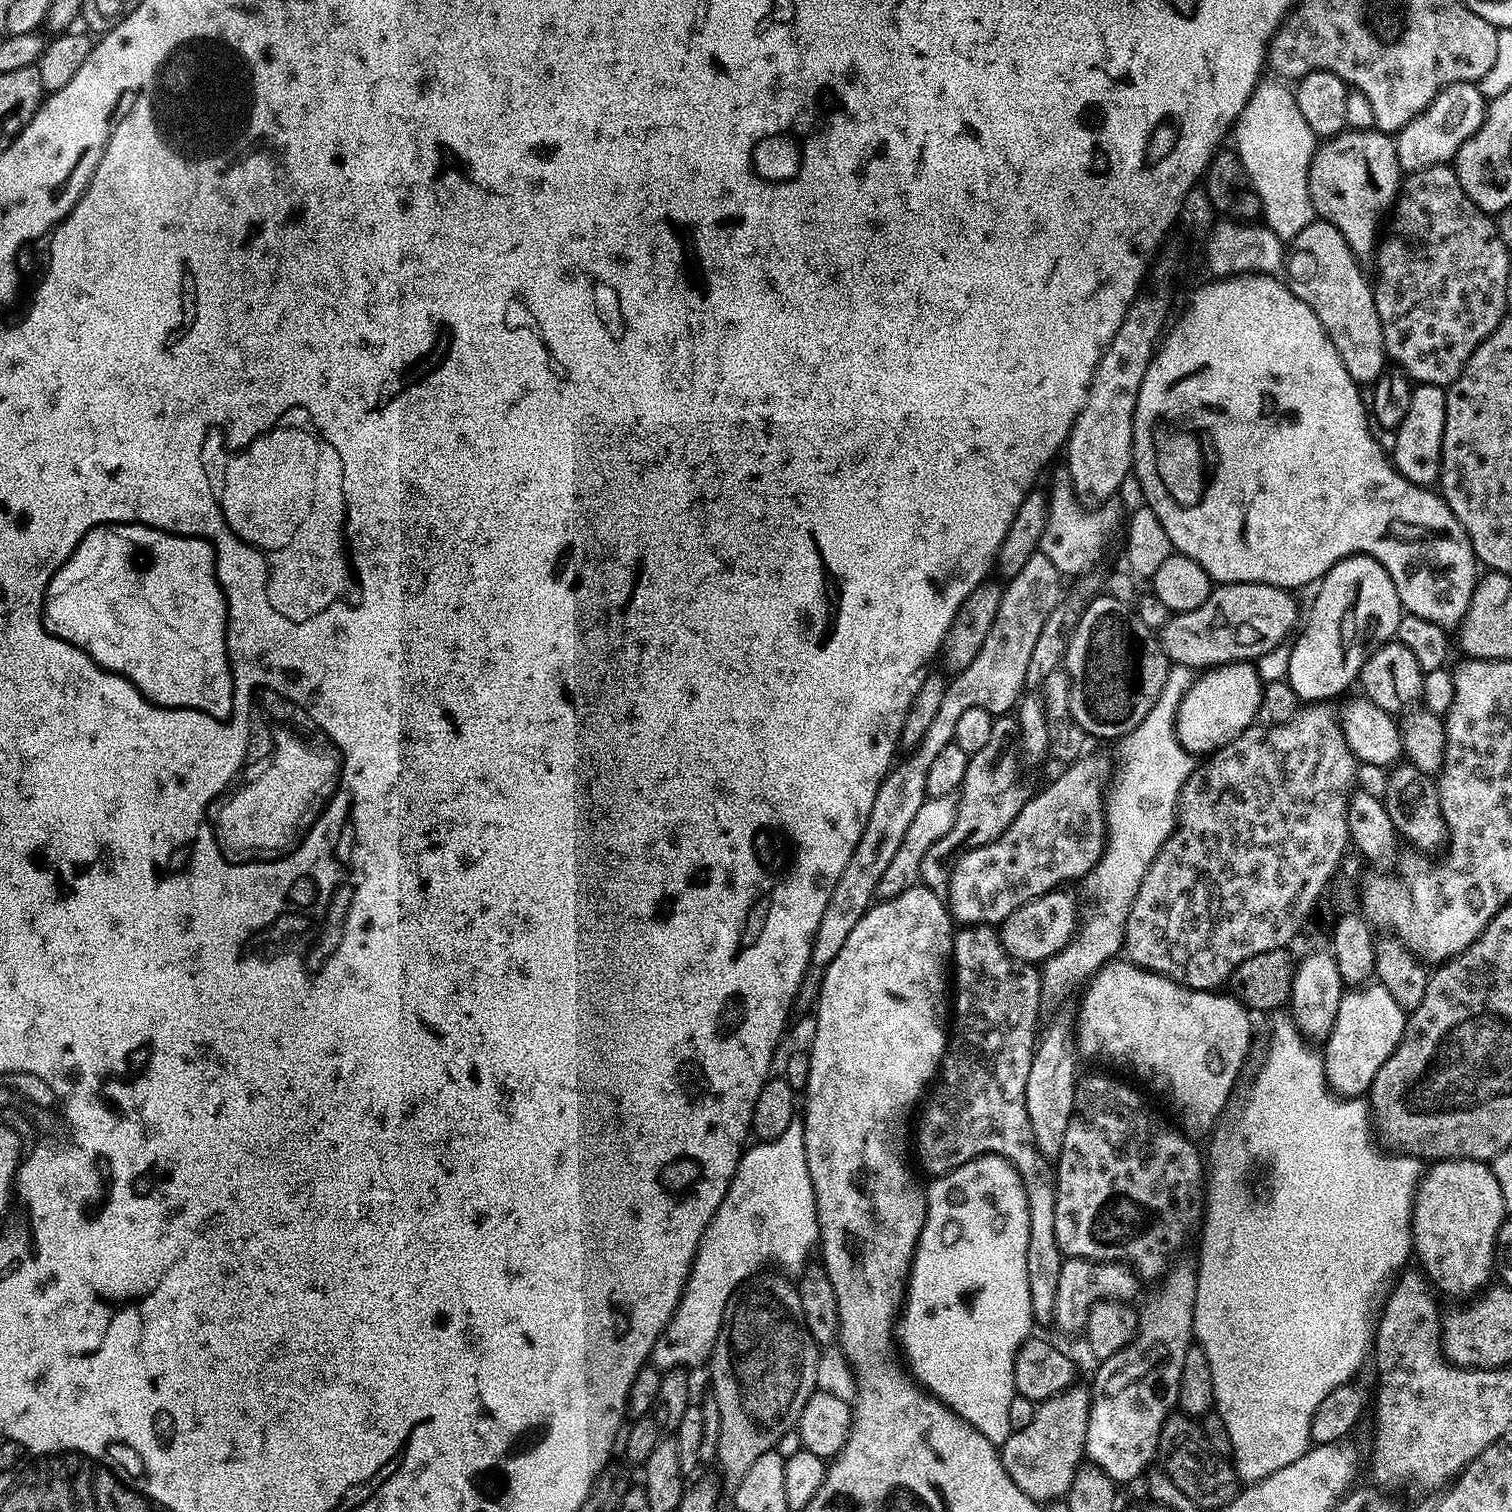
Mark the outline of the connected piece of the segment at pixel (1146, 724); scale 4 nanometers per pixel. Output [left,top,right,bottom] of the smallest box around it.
[1040,664,1193,1001]

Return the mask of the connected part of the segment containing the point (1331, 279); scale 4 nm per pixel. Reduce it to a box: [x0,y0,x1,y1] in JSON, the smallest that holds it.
[1286,236,1386,382]

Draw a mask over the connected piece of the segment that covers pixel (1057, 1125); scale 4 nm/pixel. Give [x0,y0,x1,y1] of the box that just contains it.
[1024,1024,1078,1158]

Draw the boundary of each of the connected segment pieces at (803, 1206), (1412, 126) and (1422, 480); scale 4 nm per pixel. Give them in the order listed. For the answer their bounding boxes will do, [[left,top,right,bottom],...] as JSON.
[[651,1119,817,1370],[1395,84,1485,173],[1392,383,1445,488]]

